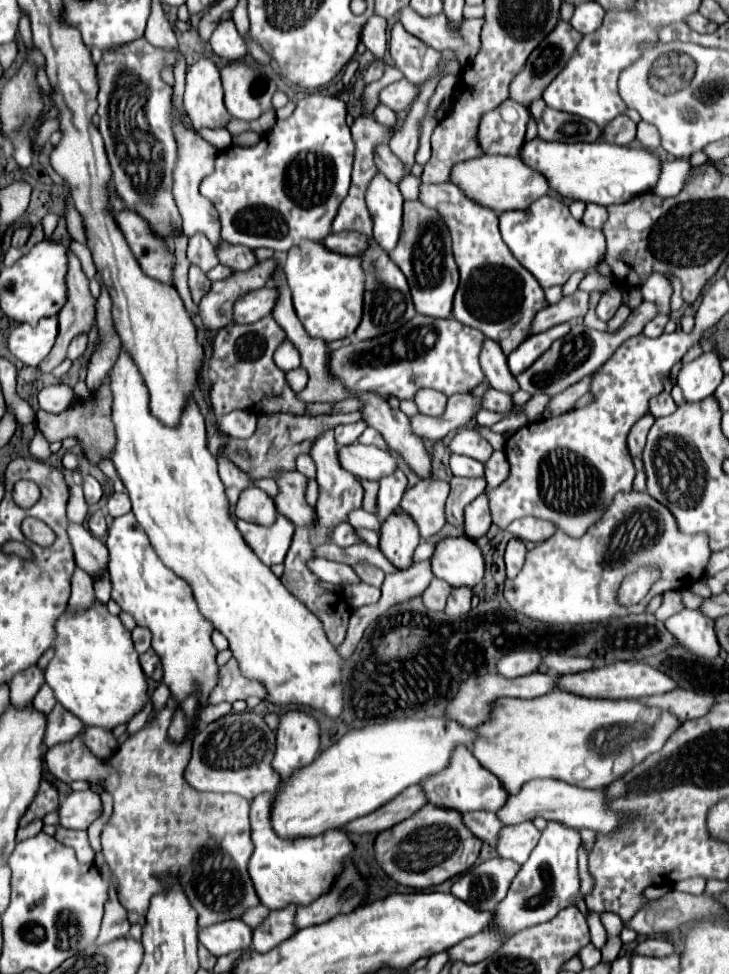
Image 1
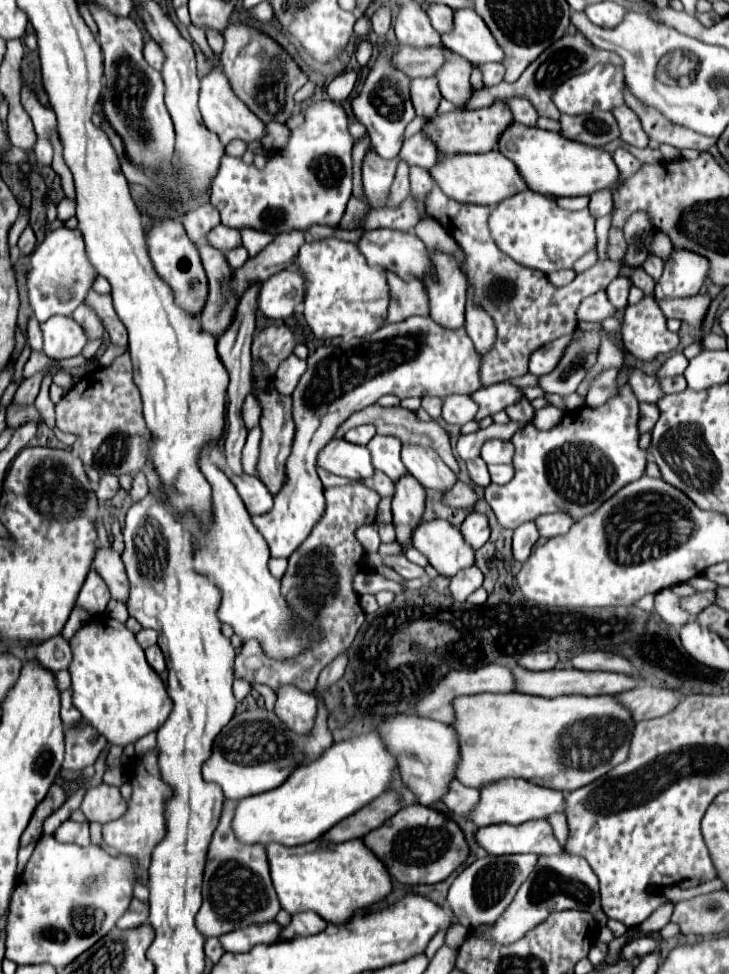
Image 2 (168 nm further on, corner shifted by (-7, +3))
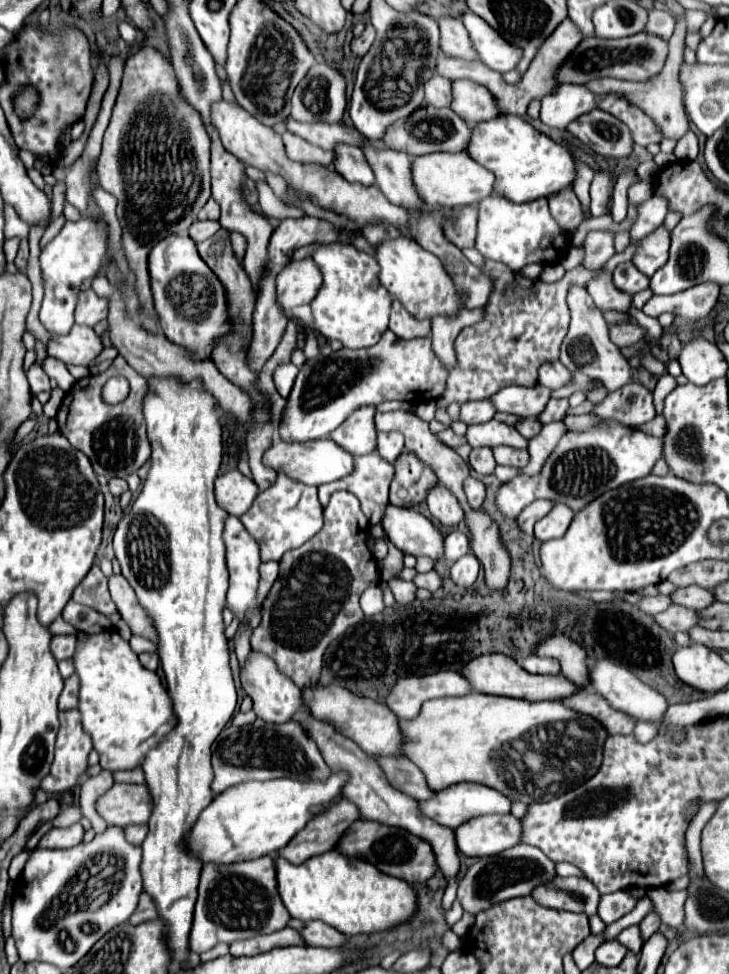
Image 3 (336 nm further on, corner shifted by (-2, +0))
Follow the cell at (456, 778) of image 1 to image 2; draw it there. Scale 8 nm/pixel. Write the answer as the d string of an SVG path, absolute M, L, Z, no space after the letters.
M397 713L397 715L391 715L391 717L383 719L375 727L375 731L383 739L385 747L389 749L389 753L395 755L395 759L399 761L401 777L403 777L405 785L417 795L419 803L421 805L437 803L443 797L443 793L447 791L449 781L455 777L453 775L455 773L455 763L459 759L459 741L455 739L455 731L451 729L451 725L439 723L439 721L431 721L431 719L423 719L423 717L417 717L417 715L411 715L411 713Z

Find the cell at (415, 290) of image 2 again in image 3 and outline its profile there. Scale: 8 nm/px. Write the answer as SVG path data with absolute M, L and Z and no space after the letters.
M392 302L392 314L390 314L390 330L398 338L418 338L430 334L430 320L418 320L414 318L402 302Z

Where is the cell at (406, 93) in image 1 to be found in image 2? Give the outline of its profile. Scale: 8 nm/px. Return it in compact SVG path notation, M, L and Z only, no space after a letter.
M435 77L429 79L413 79L411 85L411 101L413 107L417 111L417 115L425 115L425 117L433 117L437 113L439 101L441 101L441 91L437 85Z

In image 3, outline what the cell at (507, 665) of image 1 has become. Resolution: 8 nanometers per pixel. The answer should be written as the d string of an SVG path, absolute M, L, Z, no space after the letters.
M536 654L526 656L522 660L522 668L530 674L560 674L560 666L558 660L554 658L540 658Z

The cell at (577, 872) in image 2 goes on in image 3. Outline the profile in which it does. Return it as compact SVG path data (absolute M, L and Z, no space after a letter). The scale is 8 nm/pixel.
M558 876L552 878L546 886L536 886L530 896L534 902L554 910L582 912L586 916L594 916L598 912L600 894L594 884L586 878L578 876Z

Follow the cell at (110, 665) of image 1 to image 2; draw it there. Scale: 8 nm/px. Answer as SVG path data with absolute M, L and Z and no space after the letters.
M111 617L93 619L69 643L73 649L73 661L69 665L73 703L109 745L127 747L165 723L173 709L171 697L167 695L163 679L147 665L135 635L123 623Z

